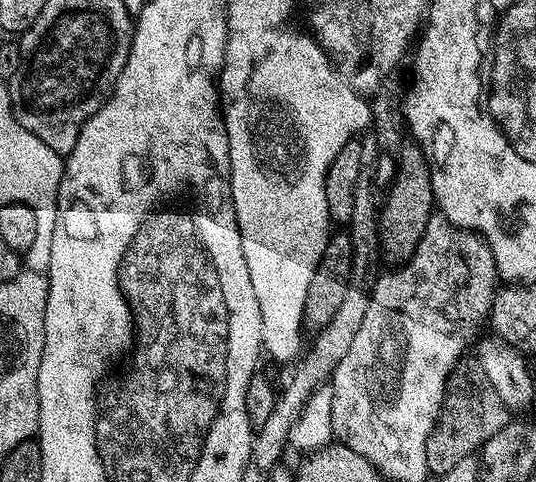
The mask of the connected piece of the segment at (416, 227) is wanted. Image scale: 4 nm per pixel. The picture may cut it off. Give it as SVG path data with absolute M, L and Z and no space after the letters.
M407 140L394 159L394 173L390 179L391 187L381 202L379 212L379 244L382 253L392 258L392 263L402 264L413 256L421 236L425 236L427 225L436 209L435 193L431 183L431 164L427 154L419 147L418 142Z

